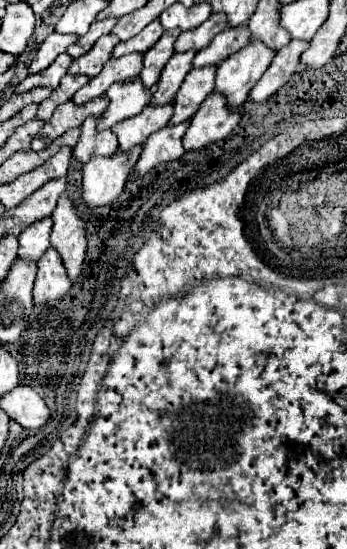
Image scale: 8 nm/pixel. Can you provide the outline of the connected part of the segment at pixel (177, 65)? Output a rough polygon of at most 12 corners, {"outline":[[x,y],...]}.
{"outline":[[196,51],[174,53],[150,103],[170,103]]}

